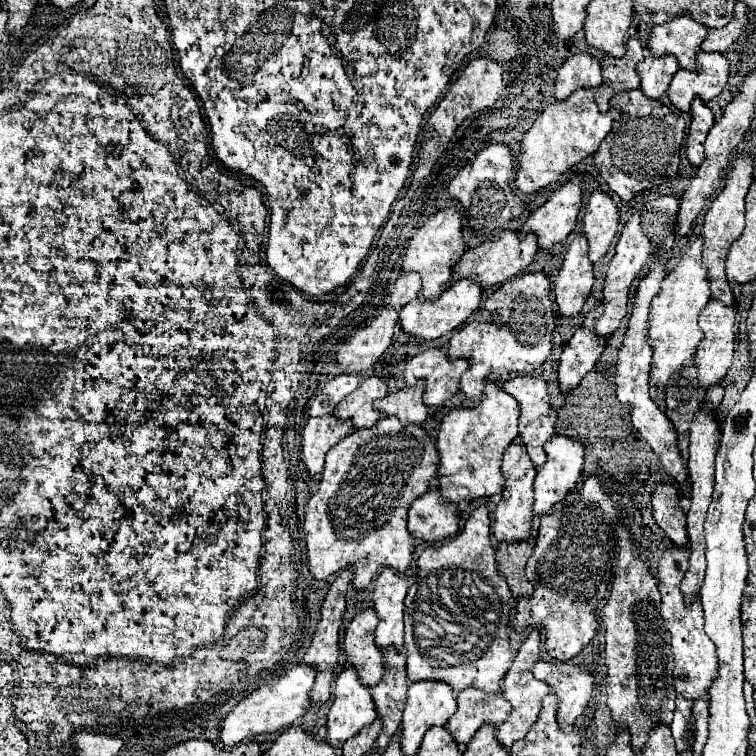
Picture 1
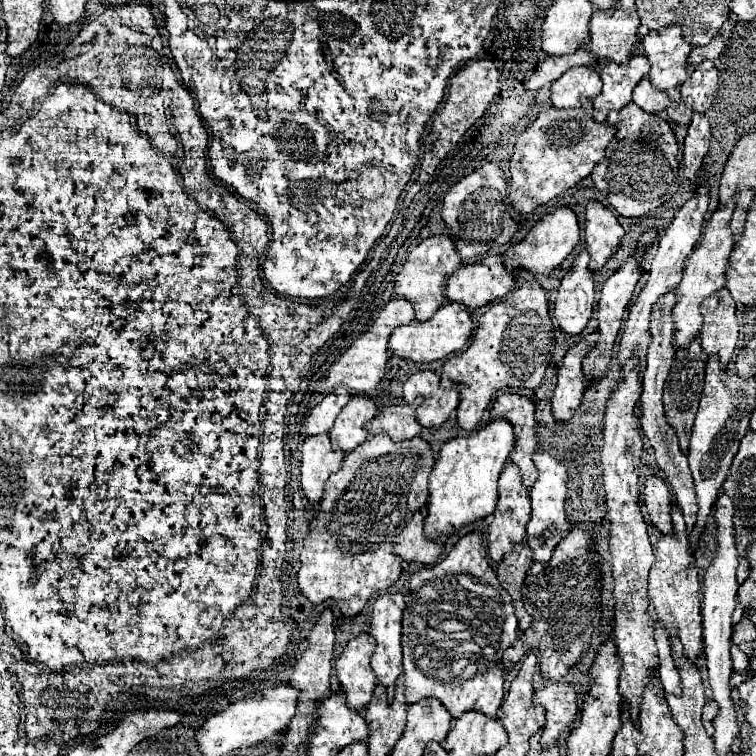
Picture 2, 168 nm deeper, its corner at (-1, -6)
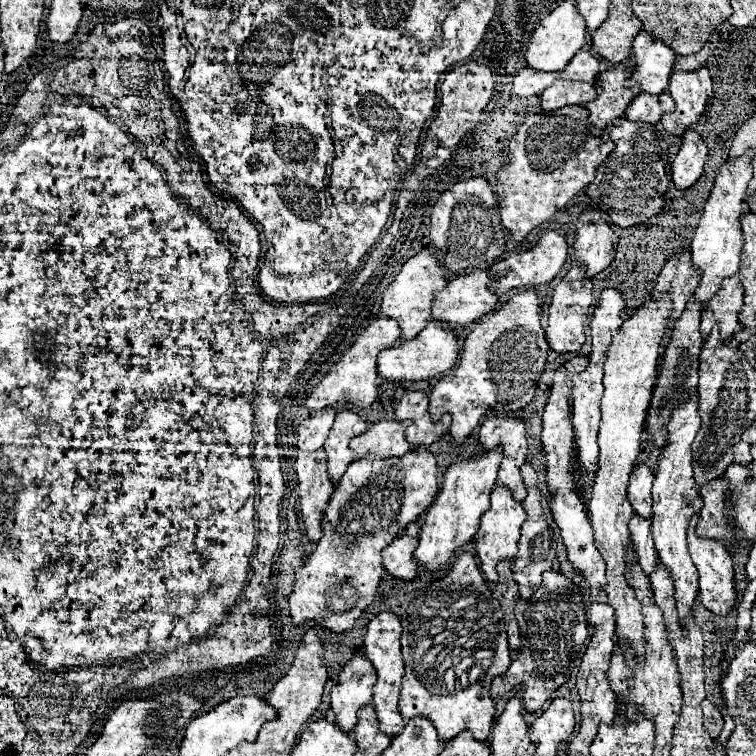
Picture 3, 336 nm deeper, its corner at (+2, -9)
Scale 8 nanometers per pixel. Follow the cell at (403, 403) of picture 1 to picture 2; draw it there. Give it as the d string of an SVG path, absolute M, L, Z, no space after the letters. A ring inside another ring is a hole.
M417 397L413 403L401 403L401 405L389 405L385 407L373 421L367 423L367 429L371 433L385 431L393 441L411 439L421 433L421 423L415 417L415 411L423 403L423 397Z

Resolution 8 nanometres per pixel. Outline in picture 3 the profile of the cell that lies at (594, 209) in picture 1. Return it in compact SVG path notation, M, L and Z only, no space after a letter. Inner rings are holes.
M592 208L584 210L576 220L576 258L588 268L588 278L596 276L614 260L614 250L618 244L616 232L606 224L606 220Z

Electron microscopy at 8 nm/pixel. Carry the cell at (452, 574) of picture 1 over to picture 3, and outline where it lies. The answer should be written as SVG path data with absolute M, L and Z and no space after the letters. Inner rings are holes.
M462 552L442 580L424 584L416 598L410 600L402 626L406 674L402 678L400 714L404 718L428 718L442 742L456 738L462 730L470 730L478 742L484 742L494 722L494 700L488 688L494 676L502 676L508 670L510 650L504 614L474 556ZM442 662L444 674L438 672Z

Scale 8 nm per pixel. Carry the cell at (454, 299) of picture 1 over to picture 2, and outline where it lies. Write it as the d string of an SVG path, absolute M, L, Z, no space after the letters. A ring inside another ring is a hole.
M447 303L447 305L439 307L439 311L427 321L417 321L415 319L407 325L397 327L391 333L389 349L397 357L405 357L405 359L411 359L411 361L417 361L417 363L435 361L435 359L443 359L449 353L461 351L467 345L467 341L471 337L471 331L473 331L473 319L471 319L471 313L469 313L467 305Z

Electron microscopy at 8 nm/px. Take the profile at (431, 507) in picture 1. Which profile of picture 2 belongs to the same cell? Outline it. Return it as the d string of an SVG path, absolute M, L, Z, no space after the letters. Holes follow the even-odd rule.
M417 511L401 535L395 537L395 553L405 561L415 561L421 565L435 565L445 551L441 541L433 541L423 531L423 515Z

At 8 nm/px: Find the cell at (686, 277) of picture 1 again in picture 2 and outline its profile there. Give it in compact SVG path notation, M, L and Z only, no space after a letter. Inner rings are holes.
M729 201L725 207L719 207L711 219L705 225L701 241L695 245L691 255L685 261L683 267L683 279L677 285L677 303L673 307L673 323L675 323L675 333L673 333L673 345L675 349L687 349L687 345L697 337L697 333L703 327L703 317L699 313L701 301L711 297L715 291L725 287L725 269L729 261L729 253L733 249L733 235L729 229L733 213L733 201Z

